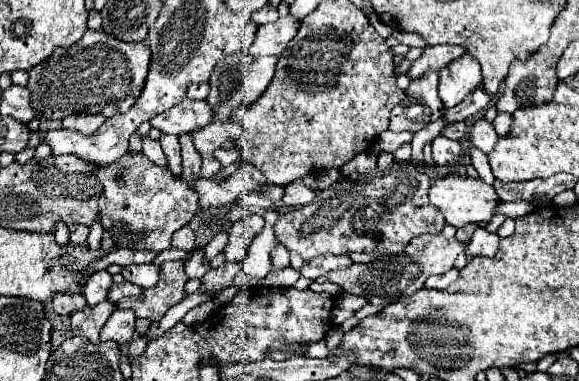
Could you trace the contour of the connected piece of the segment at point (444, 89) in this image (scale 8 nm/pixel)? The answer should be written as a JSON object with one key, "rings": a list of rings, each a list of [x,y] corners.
{"rings":[[[463,53],[461,57],[453,59],[445,69],[439,71],[439,97],[445,103],[445,107],[455,107],[479,83],[481,83],[479,61],[473,55]]]}

